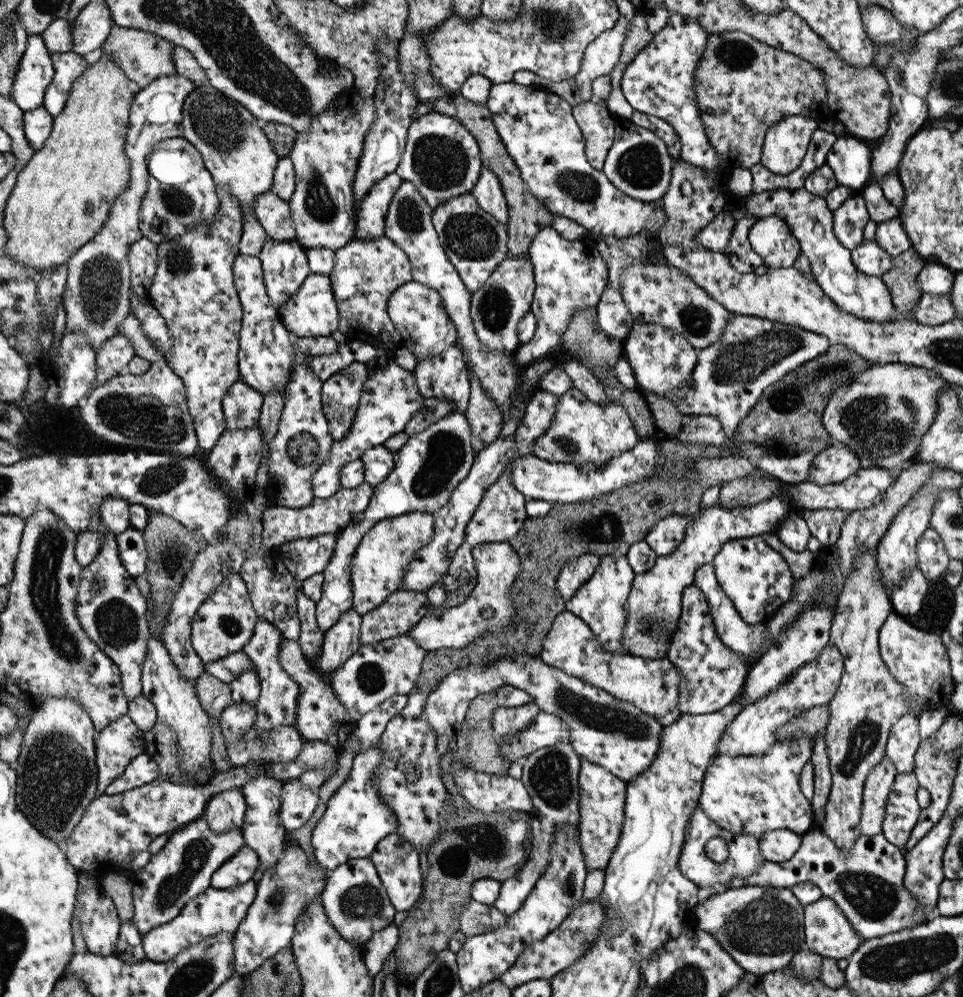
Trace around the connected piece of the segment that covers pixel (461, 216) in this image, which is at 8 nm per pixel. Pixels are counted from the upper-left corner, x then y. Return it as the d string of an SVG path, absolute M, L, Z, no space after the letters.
M471 192L452 197L446 204L434 208L433 222L448 260L459 271L467 289L472 293L482 289L487 278L508 257L507 223L499 222L495 215L488 214Z

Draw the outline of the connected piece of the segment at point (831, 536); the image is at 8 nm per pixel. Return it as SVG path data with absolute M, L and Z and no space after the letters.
M821 509L804 510L800 515L808 525L812 537L820 542L822 548L832 548L840 538L847 513L839 509Z

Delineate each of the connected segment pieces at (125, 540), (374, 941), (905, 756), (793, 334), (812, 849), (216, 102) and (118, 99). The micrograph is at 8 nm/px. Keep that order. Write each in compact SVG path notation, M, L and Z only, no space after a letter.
M129 529L118 536L121 558L128 574L132 577L142 575L149 560L142 530Z
M394 923L389 924L386 928L375 932L370 941L366 942L366 947L363 950L367 958L368 970L371 970L372 978L382 969L386 958L397 946L399 939L398 934L400 926Z
M900 717L893 723L885 754L894 763L898 773L914 772L914 759L920 753L922 741L916 717Z
M732 313L721 340L698 350L689 385L671 392L667 398L684 416L716 416L724 434L736 442L733 435L737 426L756 404L762 391L791 370L824 354L826 349L824 335L816 335L799 326Z
M820 828L803 835L801 845L790 860L784 862L764 861L749 877L734 879L729 885L699 887L697 905L725 890L750 886L788 888L801 882L811 882L821 890L822 897L831 898L844 913L852 928L863 938L876 938L902 929L914 928L936 918L936 907L930 915L918 914L919 902L904 886L906 872L904 850L888 842L883 833L876 836L860 835L849 852L843 852Z
M212 85L196 87L186 98L181 120L184 138L194 143L203 155L215 187L228 187L243 207L243 236L239 254L257 256L267 242L268 234L253 213L256 197L274 188L275 170L280 156L271 145L262 123L235 99L229 98Z
M105 53L102 54L102 58L98 62L88 65L86 72L75 82L71 90L67 108L58 117L54 116L54 128L51 130L51 136L47 138L47 142L42 149L35 150L31 156L27 157L22 170L18 174L18 184L15 186L7 202L6 216L3 220L3 225L7 229L7 244L6 248L2 251L4 255L24 263L26 266L35 268L37 272L44 269L54 269L60 265L66 266L75 252L86 245L87 242L90 242L96 236L96 233L103 228L111 214L111 206L115 204L116 198L127 189L131 181L131 161L127 155L126 142L127 132L130 128L131 106L134 104L135 96L138 94L137 89L131 80L124 75L122 68L112 62L110 56Z

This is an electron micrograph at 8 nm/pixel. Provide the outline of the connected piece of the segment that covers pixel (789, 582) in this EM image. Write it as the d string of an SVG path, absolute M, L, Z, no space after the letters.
M740 538L726 542L713 560L714 575L722 591L735 604L746 624L767 622L791 598L795 580L782 554L762 538Z

